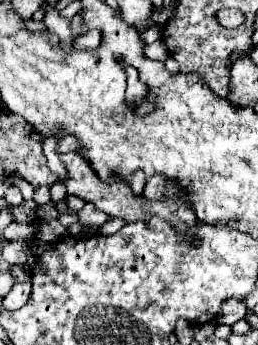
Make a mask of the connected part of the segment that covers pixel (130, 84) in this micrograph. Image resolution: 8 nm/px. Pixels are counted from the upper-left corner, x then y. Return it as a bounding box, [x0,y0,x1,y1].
[125,67,147,105]

